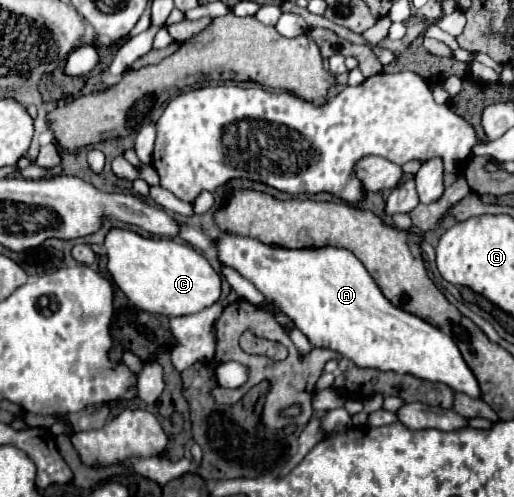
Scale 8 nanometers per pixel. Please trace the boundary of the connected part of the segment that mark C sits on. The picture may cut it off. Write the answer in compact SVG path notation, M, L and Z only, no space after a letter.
M113 227L113 229L109 229L103 247L107 251L107 269L113 277L113 283L127 295L127 299L137 309L143 309L149 313L161 313L165 317L191 315L191 313L199 313L203 307L213 305L221 295L219 273L207 263L207 259L201 253L197 253L187 243L179 243L173 239L149 239L135 231Z

